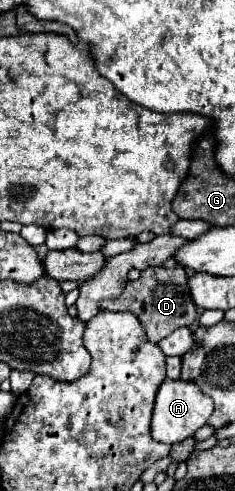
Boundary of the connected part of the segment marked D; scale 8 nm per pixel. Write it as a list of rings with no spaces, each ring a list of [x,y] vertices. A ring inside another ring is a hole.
[[[148,267],[148,269],[140,271],[140,277],[136,281],[126,283],[122,297],[118,297],[114,301],[100,303],[100,309],[132,311],[140,319],[140,323],[146,331],[146,337],[152,343],[158,343],[160,339],[168,337],[178,327],[192,325],[198,317],[198,307],[194,305],[192,295],[188,293],[188,275],[182,267],[176,267],[176,269]]]

